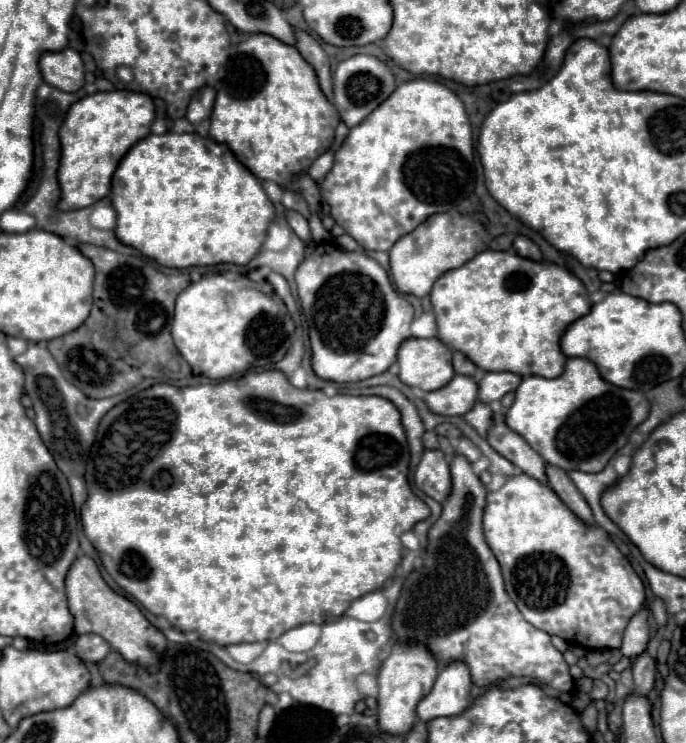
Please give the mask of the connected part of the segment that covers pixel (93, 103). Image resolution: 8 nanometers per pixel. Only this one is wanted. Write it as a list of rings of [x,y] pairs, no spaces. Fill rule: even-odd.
[[[114,90],[96,92],[74,102],[60,126],[60,166],[58,184],[60,200],[58,210],[78,210],[96,204],[110,192],[112,174],[120,158],[144,136],[150,134],[154,120],[154,104],[148,94]]]

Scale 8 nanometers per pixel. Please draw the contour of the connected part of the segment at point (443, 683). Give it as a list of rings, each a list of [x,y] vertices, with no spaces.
[[[452,662],[438,672],[434,688],[418,704],[418,718],[430,722],[440,716],[458,716],[470,704],[472,680],[466,664]]]

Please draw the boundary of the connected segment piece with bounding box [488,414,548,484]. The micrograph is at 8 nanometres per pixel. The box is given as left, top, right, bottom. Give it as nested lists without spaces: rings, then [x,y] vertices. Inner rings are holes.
[[[494,414],[494,422],[496,424],[488,432],[488,444],[506,460],[510,460],[514,466],[518,466],[524,474],[542,484],[548,484],[544,458],[540,458],[540,454],[536,454],[536,450],[532,450],[528,442],[524,442],[524,438],[512,434],[512,430],[504,426],[502,414]]]

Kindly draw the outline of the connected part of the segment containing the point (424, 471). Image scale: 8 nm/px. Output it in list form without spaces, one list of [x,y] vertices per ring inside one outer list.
[[[426,448],[422,452],[420,464],[414,470],[414,484],[424,494],[432,496],[438,502],[444,502],[448,498],[452,482],[450,482],[450,470],[448,470],[442,450]]]

